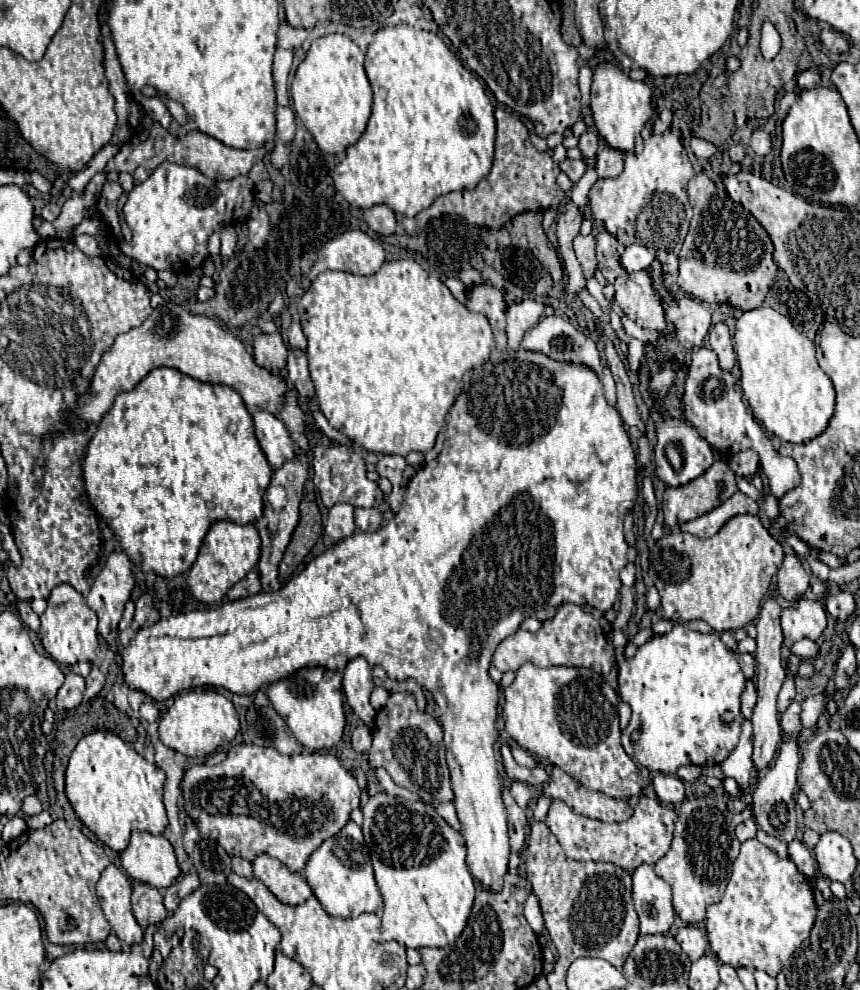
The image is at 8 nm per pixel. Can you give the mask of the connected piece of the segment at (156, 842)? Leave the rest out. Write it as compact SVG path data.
M131 831L127 849L119 853L121 867L133 881L167 889L179 879L179 865L171 843L161 835Z

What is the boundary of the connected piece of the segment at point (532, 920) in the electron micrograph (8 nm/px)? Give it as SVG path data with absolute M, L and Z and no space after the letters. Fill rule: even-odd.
M531 893L529 899L525 901L525 919L529 921L529 925L533 927L535 933L543 931L543 917L541 917L541 909L539 909L539 901L537 897Z

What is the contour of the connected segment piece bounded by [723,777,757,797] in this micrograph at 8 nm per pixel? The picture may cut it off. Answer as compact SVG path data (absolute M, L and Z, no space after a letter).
M728 777L723 780L723 787L725 787L725 791L727 791L731 797L741 797L741 795L753 793L753 789L757 787L757 783L753 783L753 785L749 785L749 787L741 789L741 787L737 785L737 781L735 781L735 779Z

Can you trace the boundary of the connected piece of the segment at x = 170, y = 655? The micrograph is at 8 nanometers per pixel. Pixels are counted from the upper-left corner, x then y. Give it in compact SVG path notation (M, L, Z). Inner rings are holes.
M525 349L505 351L493 355L481 369L475 369L469 379L469 389L461 391L451 407L451 419L445 431L445 447L439 457L427 465L423 465L415 477L406 485L404 500L395 513L395 517L375 533L353 533L351 537L343 539L341 543L329 547L321 557L311 561L297 577L285 583L275 593L257 593L247 599L227 601L219 609L203 609L181 613L177 617L169 617L157 621L151 627L143 627L131 639L127 649L123 651L123 675L125 683L133 689L143 691L145 695L153 697L155 701L165 701L179 691L189 687L223 687L231 693L249 695L255 693L261 685L275 683L285 679L287 675L299 671L301 667L323 665L333 671L343 671L345 665L355 657L365 657L369 665L381 665L383 671L397 681L415 679L423 689L427 689L435 703L441 709L441 725L445 731L445 747L447 747L447 765L451 771L451 783L455 791L455 807L457 817L463 827L463 835L467 841L467 867L475 881L481 883L483 889L501 891L503 875L507 873L509 863L509 833L507 833L507 811L501 801L501 777L497 771L495 759L495 739L497 739L497 697L499 689L487 675L491 665L491 657L495 647L509 635L513 635L523 619L535 617L539 621L547 621L555 617L555 609L561 603L575 603L575 605L591 605L599 611L609 611L619 595L621 579L619 571L627 565L627 541L623 535L623 519L629 509L635 507L639 499L637 489L637 459L631 447L629 435L623 427L621 415L615 407L607 405L603 395L603 385L599 377L583 367L573 363L559 363L549 359L543 353L533 353Z

